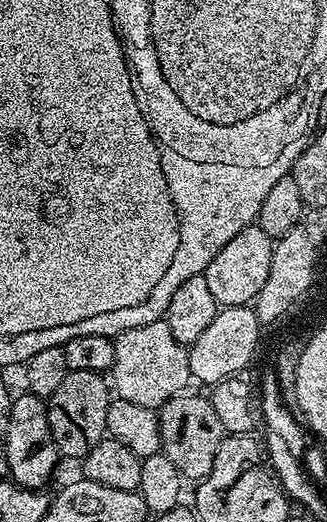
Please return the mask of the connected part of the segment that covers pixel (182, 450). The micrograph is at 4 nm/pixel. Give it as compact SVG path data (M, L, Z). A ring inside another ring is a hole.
M187 396L169 399L158 410L159 430L163 439L161 452L177 463L184 478L202 479L209 475L209 471L213 471L213 461L225 434L221 419L217 419L217 411L213 411L213 403L208 398Z

